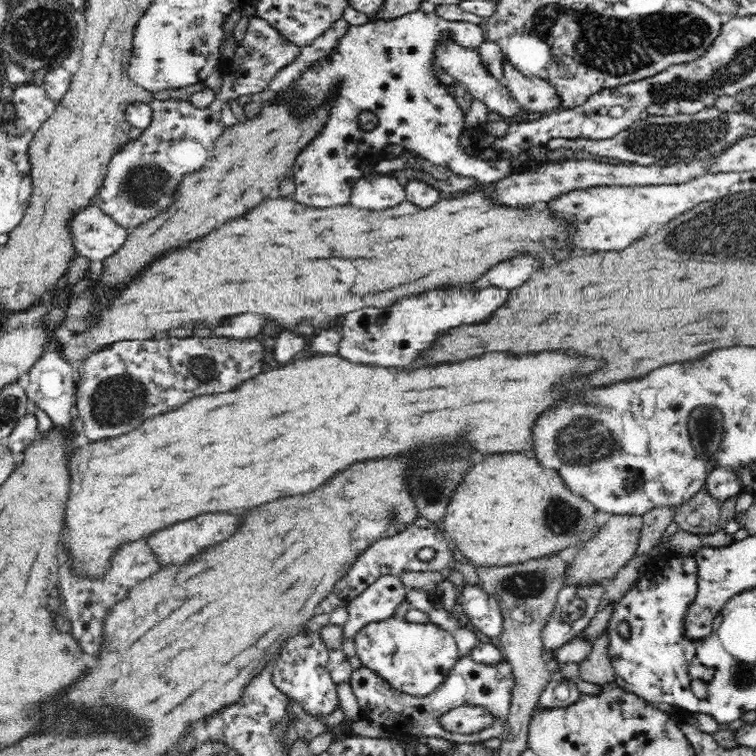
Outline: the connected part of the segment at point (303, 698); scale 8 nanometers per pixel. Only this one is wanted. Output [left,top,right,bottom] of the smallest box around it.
[272,630,338,717]

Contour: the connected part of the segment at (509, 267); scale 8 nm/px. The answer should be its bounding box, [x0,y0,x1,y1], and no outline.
[472,258,543,291]

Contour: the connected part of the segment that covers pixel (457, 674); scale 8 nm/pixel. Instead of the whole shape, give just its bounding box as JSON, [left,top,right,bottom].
[349,656,515,743]

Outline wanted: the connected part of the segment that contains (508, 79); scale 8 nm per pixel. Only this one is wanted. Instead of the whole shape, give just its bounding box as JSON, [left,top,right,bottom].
[502,60,560,112]

